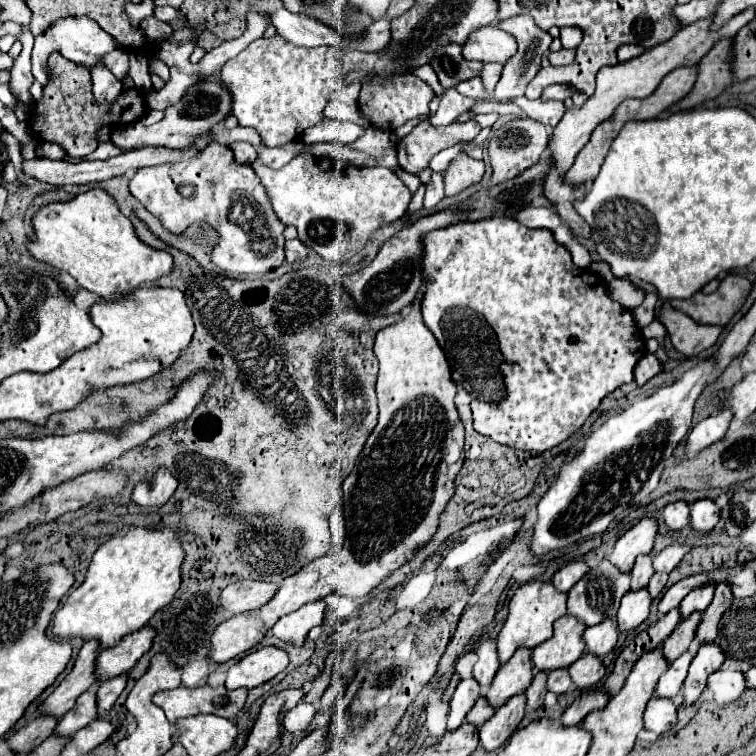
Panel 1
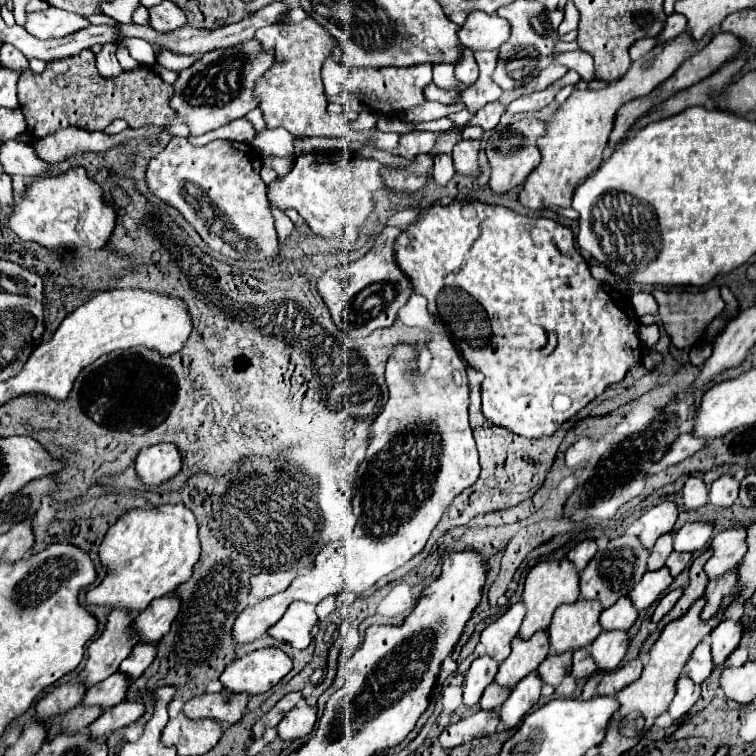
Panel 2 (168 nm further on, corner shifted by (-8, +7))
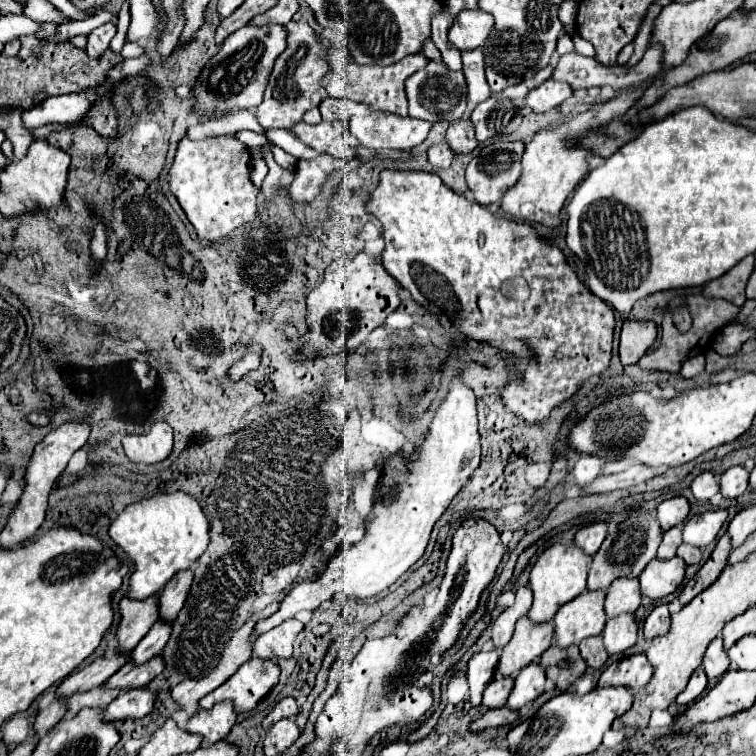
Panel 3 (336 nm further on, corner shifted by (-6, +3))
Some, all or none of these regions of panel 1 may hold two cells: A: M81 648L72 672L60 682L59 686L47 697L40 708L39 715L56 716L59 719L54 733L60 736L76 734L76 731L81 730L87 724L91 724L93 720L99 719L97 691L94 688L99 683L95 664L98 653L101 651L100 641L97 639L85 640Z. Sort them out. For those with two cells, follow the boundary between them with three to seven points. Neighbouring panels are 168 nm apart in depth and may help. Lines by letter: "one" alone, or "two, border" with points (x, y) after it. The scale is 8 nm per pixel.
A: two, border (94, 689), (86, 690), (59, 719)

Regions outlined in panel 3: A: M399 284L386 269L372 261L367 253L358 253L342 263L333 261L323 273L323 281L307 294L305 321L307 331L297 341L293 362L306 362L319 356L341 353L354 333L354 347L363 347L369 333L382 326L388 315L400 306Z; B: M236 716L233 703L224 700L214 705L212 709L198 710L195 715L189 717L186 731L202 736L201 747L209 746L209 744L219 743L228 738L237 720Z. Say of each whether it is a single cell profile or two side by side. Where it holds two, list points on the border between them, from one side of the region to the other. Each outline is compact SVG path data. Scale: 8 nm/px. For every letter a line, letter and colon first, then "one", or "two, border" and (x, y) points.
A: one
B: one

